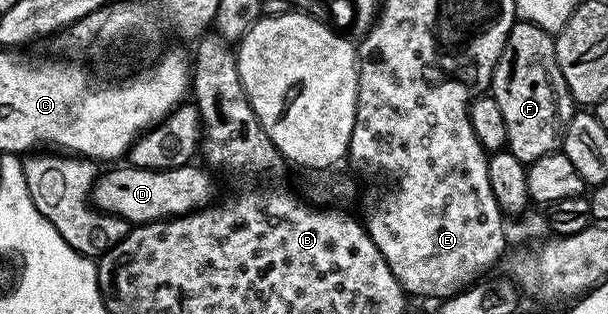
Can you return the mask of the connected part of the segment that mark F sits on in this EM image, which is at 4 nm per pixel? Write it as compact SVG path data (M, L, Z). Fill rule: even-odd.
M516 22L494 67L489 91L500 105L506 127L506 148L529 165L562 147L562 132L572 115L570 91L556 62L554 36L540 26Z

